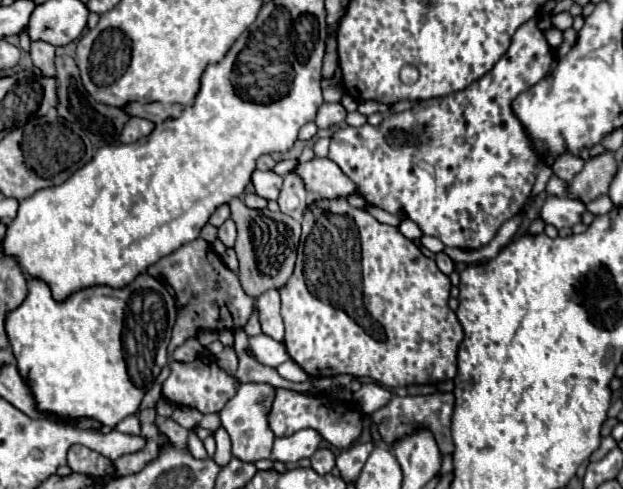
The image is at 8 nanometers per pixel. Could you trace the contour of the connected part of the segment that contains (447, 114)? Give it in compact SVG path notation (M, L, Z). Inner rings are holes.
M536 16L518 28L508 52L496 62L496 66L466 90L442 98L420 100L406 112L386 116L378 126L364 124L360 128L340 128L330 138L328 158L336 162L354 184L358 184L366 200L374 200L382 210L396 214L398 208L404 208L406 216L414 220L426 236L434 236L446 246L478 250L494 238L506 220L520 212L536 182L534 170L538 156L534 156L518 118L510 112L510 104L520 92L540 82L550 68L552 50L538 28Z

